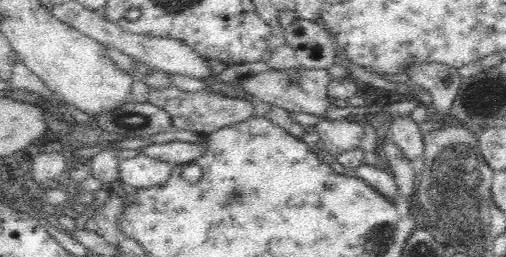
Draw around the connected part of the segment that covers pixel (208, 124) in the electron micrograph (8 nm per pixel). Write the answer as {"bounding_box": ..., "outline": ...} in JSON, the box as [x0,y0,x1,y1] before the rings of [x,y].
{"bounding_box":[149,85,257,136],"outline":[[[174,85],[167,89],[150,90],[149,103],[168,113],[173,130],[192,131],[204,136],[253,118],[257,104],[255,100],[226,97],[208,88],[200,92],[185,93]]]}

